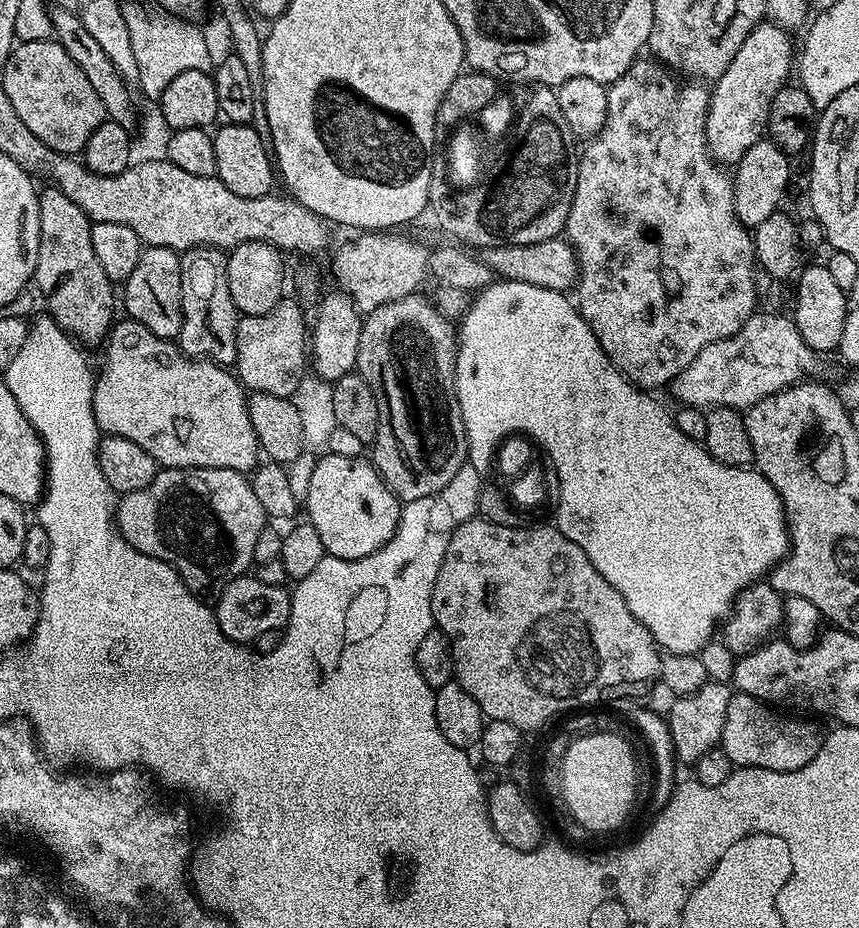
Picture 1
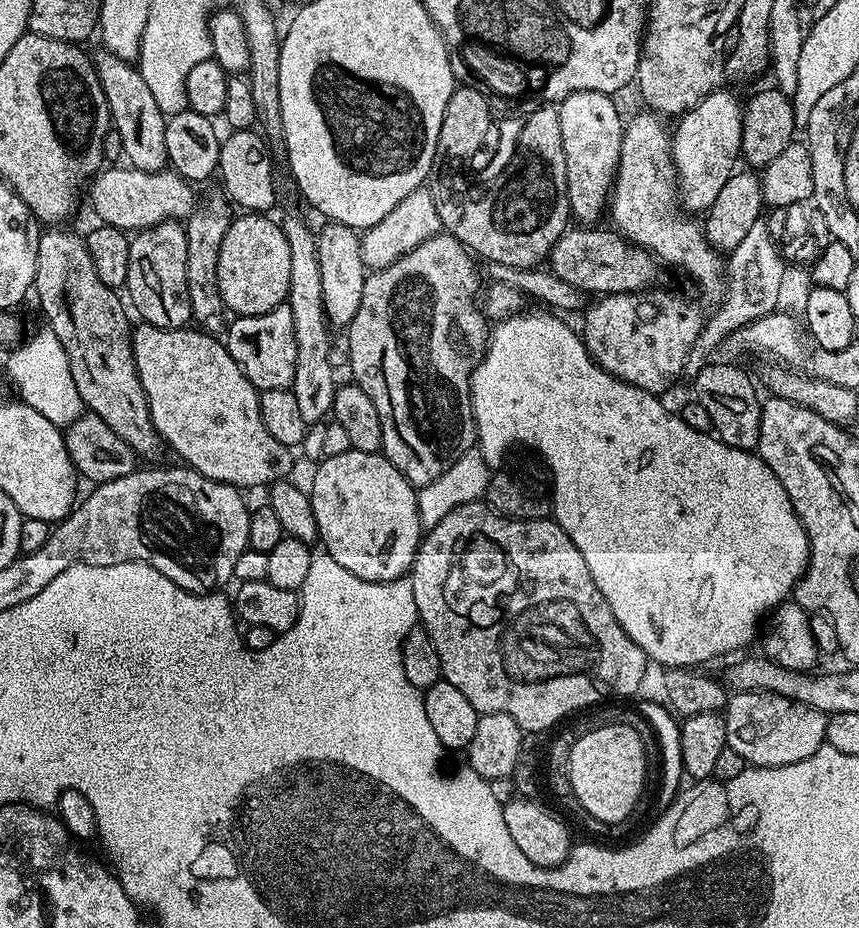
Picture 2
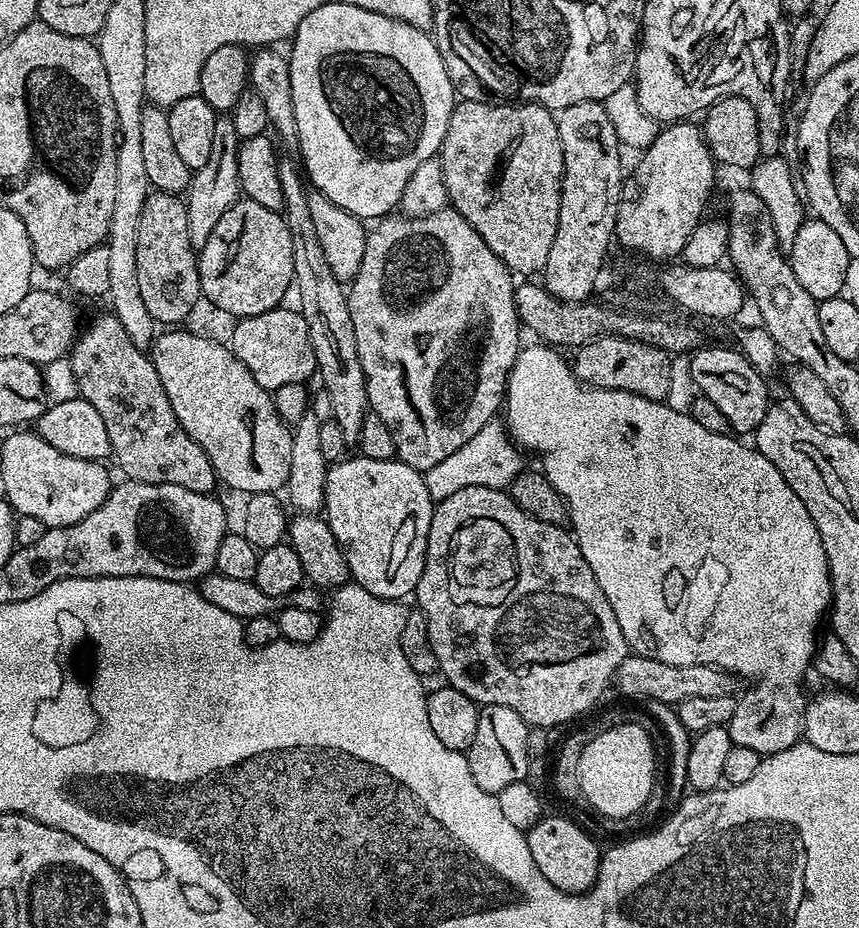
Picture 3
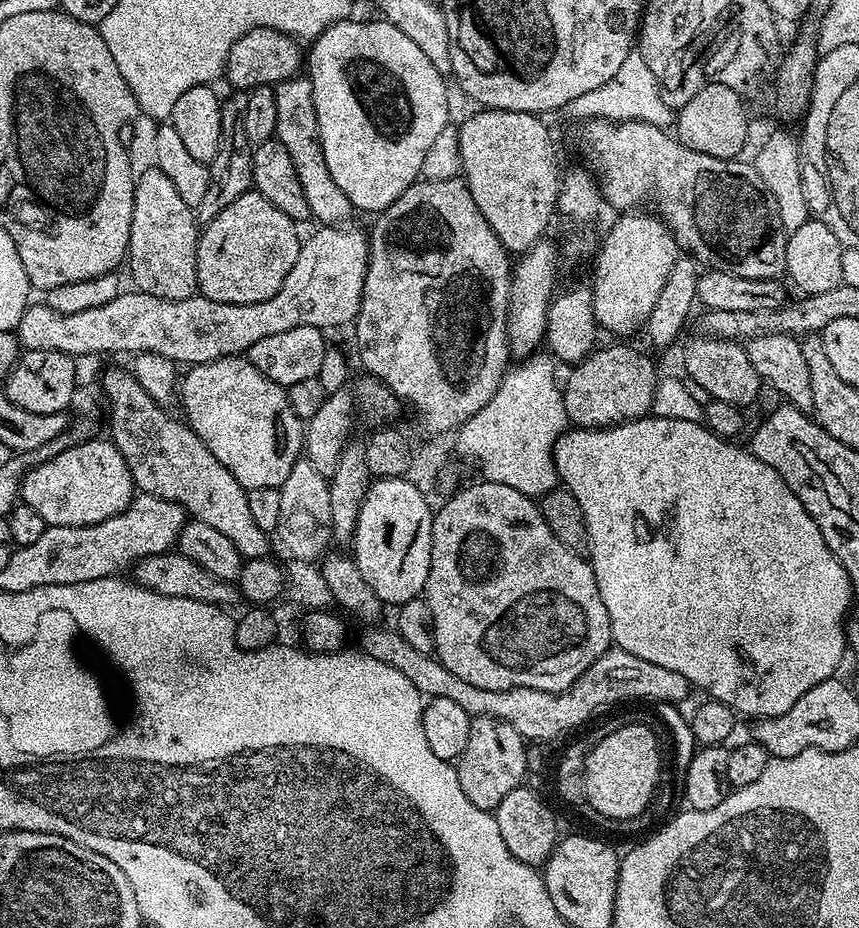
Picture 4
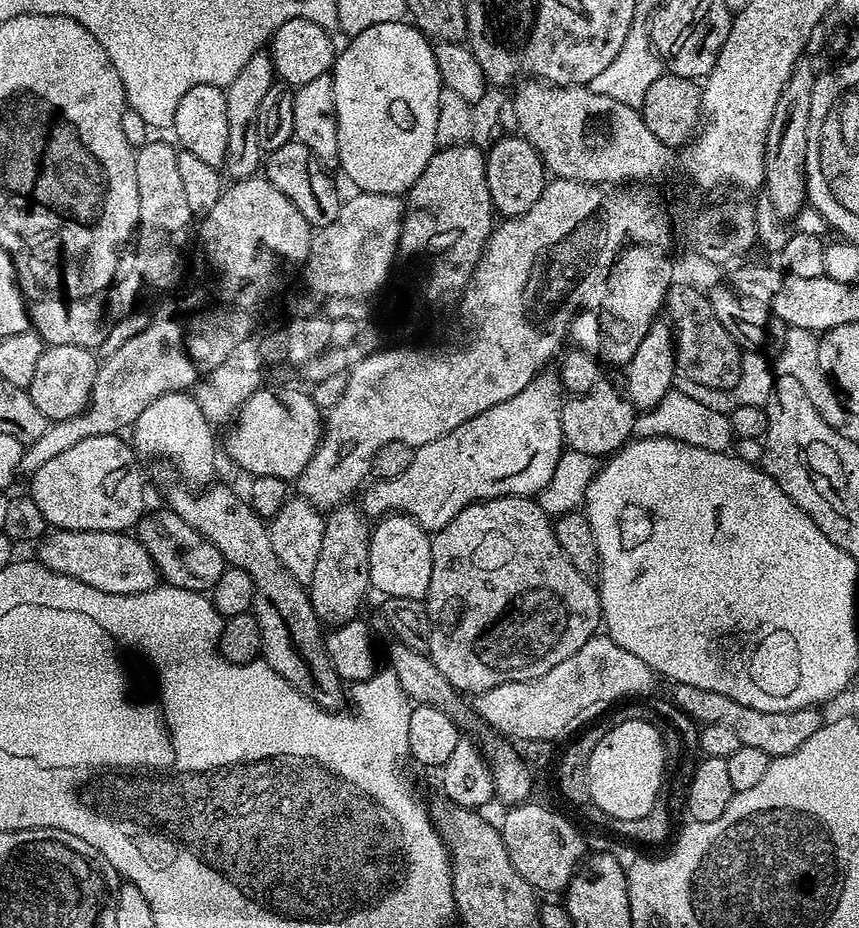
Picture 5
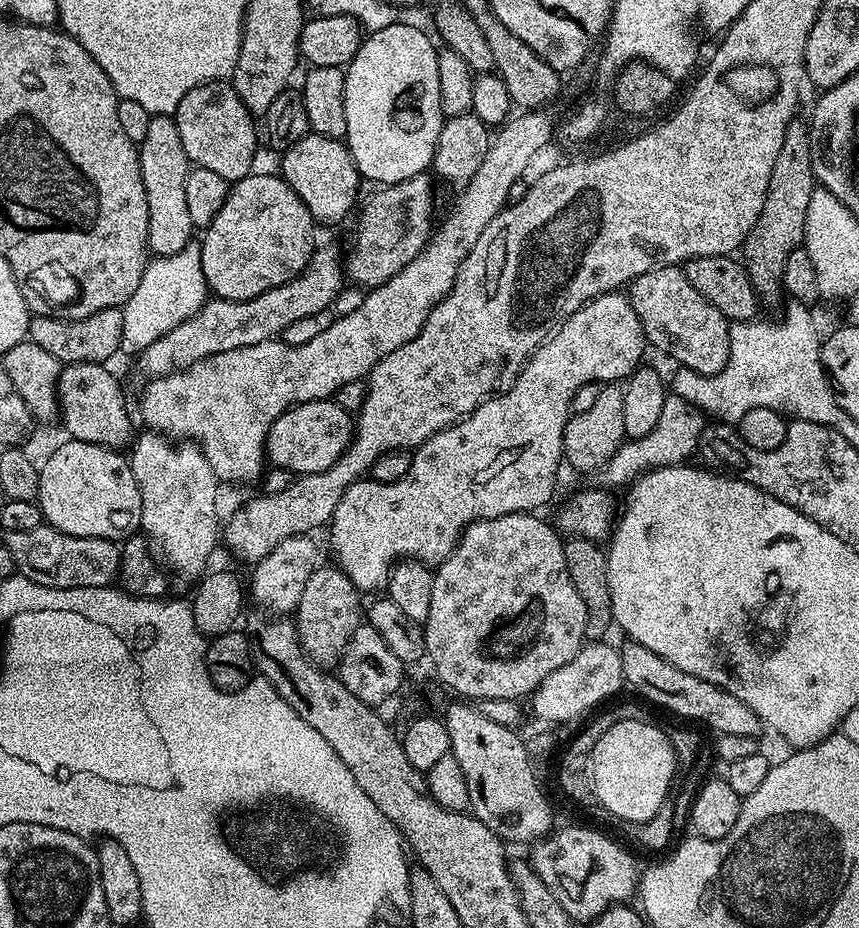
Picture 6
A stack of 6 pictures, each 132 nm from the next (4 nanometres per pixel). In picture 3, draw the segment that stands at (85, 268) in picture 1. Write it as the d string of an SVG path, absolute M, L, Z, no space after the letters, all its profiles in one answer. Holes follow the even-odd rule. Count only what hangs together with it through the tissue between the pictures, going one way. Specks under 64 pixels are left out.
M105 314L96 316L86 332L77 335L75 344L70 349L70 359L76 391L79 399L90 402L102 422L106 422L106 434L110 434L112 447L111 459L125 473L127 479L146 482L147 484L173 484L186 486L186 490L211 493L212 487L217 487L216 471L202 446L182 430L174 410L170 406L170 398L166 398L166 390L162 390L162 378L158 378L152 357L147 351L134 342L130 342L130 334L126 334L126 326L116 316Z

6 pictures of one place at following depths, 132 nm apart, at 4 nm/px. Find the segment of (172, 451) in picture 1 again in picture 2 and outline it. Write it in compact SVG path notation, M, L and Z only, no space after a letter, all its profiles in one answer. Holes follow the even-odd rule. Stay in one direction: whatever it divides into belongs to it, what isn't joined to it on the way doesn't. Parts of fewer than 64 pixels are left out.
M143 322L137 323L137 325L137 328L135 325L131 329L132 353L134 354L134 362L138 370L140 385L146 394L148 405L150 406L150 418L154 422L156 433L159 434L161 441L165 445L169 444L184 459L181 461L187 467L192 468L195 472L201 472L206 478L233 484L235 488L241 490L260 487L263 489L265 486L270 486L275 480L282 480L293 475L291 473L293 453L285 444L278 442L278 438L272 437L270 430L266 430L266 426L262 422L262 414L260 413L260 392L249 382L246 374L242 374L238 362L234 362L234 358L230 358L227 347L221 341L219 344L214 337L207 336L204 332L195 332L192 326L185 326L183 328L155 328L152 324L145 324Z

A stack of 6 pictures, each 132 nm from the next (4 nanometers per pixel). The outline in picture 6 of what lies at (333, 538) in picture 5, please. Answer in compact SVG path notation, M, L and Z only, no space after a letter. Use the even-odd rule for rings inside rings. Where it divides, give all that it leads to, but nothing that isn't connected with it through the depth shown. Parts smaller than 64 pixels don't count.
M316 567L314 574L310 574L306 582L306 590L302 590L302 602L294 613L296 633L309 658L321 666L335 665L339 661L346 642L350 642L350 634L354 634L354 630L362 622L360 599L360 589L354 586L354 582L350 582L341 568Z

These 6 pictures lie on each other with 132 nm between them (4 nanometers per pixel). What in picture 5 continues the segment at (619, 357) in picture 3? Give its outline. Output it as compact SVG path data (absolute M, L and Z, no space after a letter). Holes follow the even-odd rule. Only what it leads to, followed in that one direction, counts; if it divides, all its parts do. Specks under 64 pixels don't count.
M602 378L594 390L565 399L564 407L560 409L564 443L573 452L607 458L633 439L632 431L637 415L638 410L632 405L627 391L621 385L619 388L614 381Z

